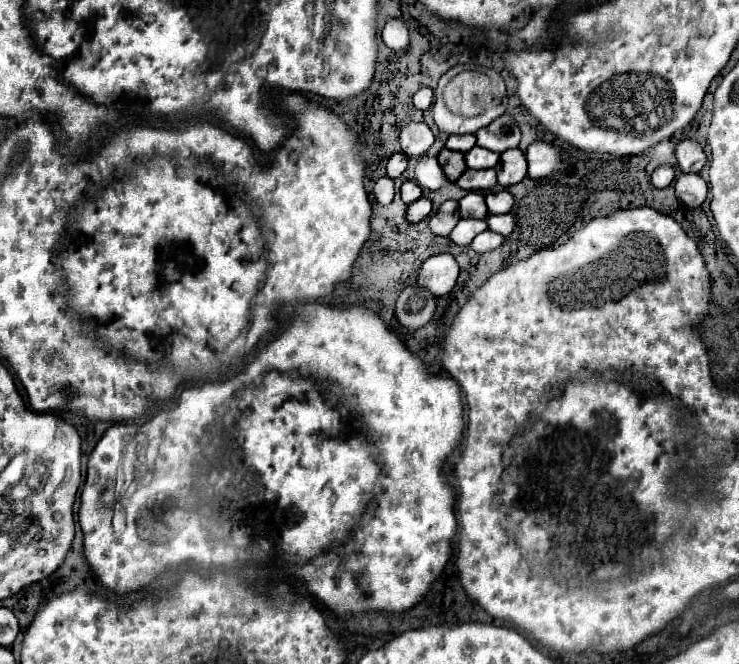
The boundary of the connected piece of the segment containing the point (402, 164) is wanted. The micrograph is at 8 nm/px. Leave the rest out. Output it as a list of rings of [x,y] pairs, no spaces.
[[[394,154],[390,160],[388,160],[388,166],[386,166],[386,170],[388,170],[388,176],[390,178],[398,178],[404,170],[406,170],[406,164],[408,164],[408,158],[404,156],[404,154]]]

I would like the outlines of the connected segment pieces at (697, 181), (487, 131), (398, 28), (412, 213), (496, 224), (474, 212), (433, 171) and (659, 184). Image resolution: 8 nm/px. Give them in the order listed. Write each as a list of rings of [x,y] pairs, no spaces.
[[[680,174],[674,188],[678,200],[684,202],[688,208],[698,208],[708,194],[708,186],[698,174]]]
[[[502,114],[492,124],[480,128],[476,132],[476,138],[478,138],[478,146],[502,154],[510,148],[518,148],[520,128],[510,114]]]
[[[398,18],[388,20],[388,22],[384,24],[384,28],[382,28],[380,34],[382,34],[384,44],[386,44],[392,52],[402,52],[402,50],[406,50],[408,44],[410,44],[410,40],[408,40],[408,28],[406,28],[406,24],[404,24],[402,20],[398,20]]]
[[[420,198],[412,204],[408,204],[406,208],[406,220],[412,222],[412,224],[418,224],[420,220],[424,220],[432,210],[432,202],[428,198]]]
[[[500,214],[500,216],[488,216],[486,218],[488,228],[502,234],[502,236],[510,236],[514,230],[514,218],[512,214]]]
[[[468,192],[460,200],[460,216],[462,218],[486,218],[488,208],[486,208],[486,202],[484,202],[484,194]]]
[[[422,156],[418,160],[416,174],[420,176],[420,186],[428,188],[428,190],[440,190],[446,182],[446,176],[444,176],[438,160],[430,158],[430,156]]]
[[[664,164],[664,166],[658,166],[654,172],[652,172],[652,184],[656,188],[666,188],[670,182],[674,180],[674,168]]]

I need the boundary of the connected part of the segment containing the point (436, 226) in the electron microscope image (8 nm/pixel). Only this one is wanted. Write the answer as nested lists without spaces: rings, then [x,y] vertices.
[[[446,200],[430,218],[430,230],[436,236],[448,236],[454,226],[458,224],[460,216],[458,216],[458,202],[456,200]]]

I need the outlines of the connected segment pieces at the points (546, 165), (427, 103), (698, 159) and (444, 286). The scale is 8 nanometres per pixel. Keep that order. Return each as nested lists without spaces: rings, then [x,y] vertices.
[[[532,142],[526,150],[526,160],[528,160],[528,176],[532,180],[540,180],[540,178],[548,178],[556,172],[562,172],[564,168],[568,168],[566,160],[562,158],[562,152],[548,144],[548,142]]]
[[[422,88],[414,94],[414,106],[418,110],[428,110],[432,106],[432,102],[434,102],[434,90],[430,90],[430,88]]]
[[[686,138],[676,146],[676,160],[682,172],[700,172],[706,164],[706,154],[696,140]]]
[[[452,254],[430,256],[418,274],[418,284],[428,288],[434,296],[448,294],[458,278],[458,262]]]

